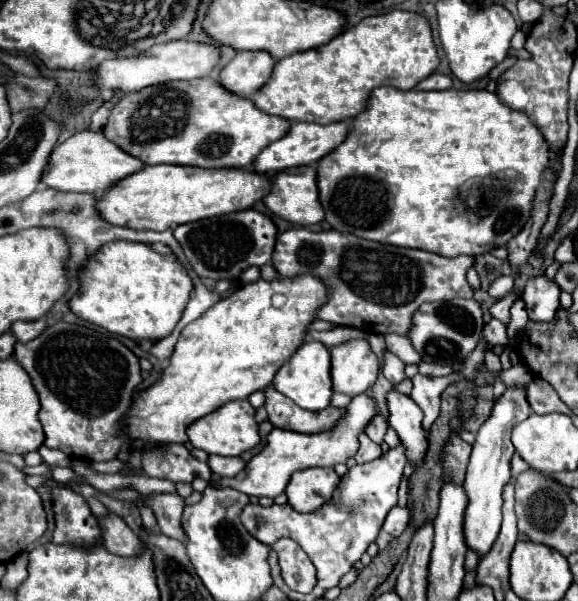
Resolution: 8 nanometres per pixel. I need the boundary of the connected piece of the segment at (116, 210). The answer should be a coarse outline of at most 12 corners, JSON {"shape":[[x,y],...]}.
{"shape":[[143,166],[97,198],[99,218],[167,230],[247,210],[269,176]]}

